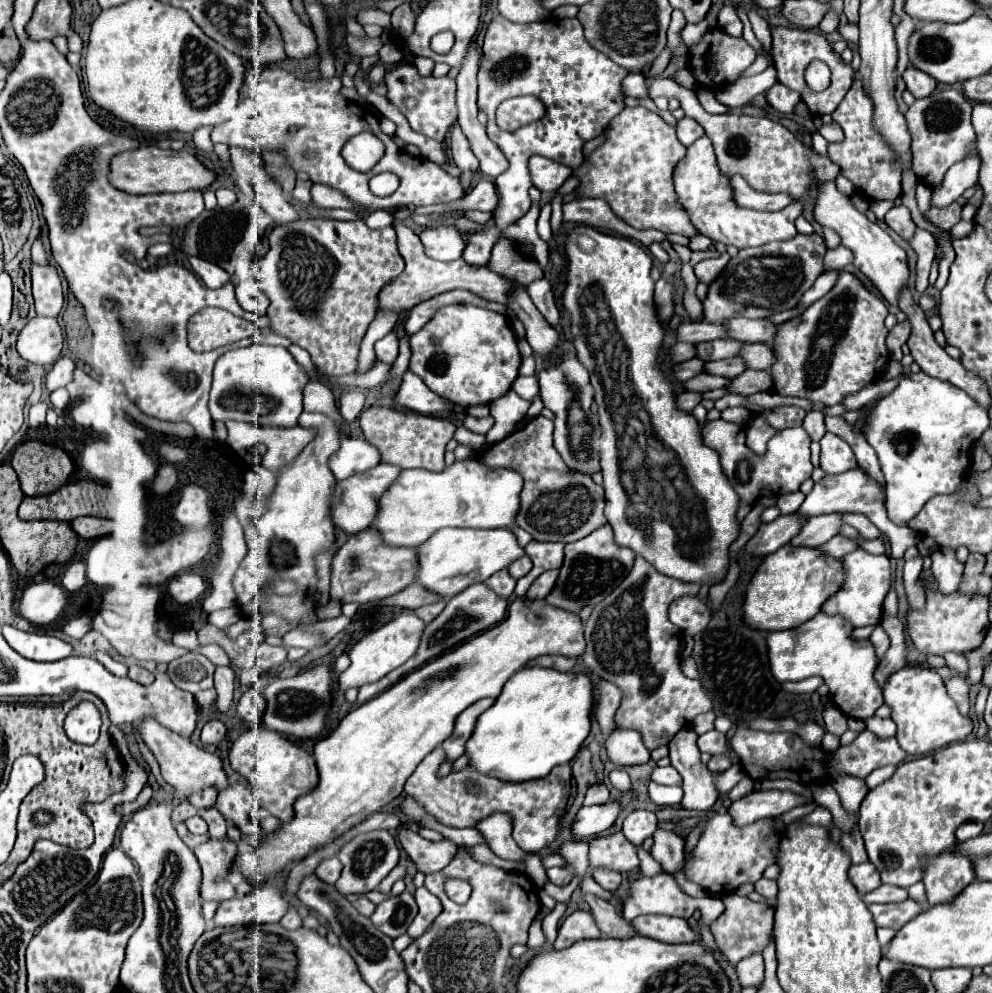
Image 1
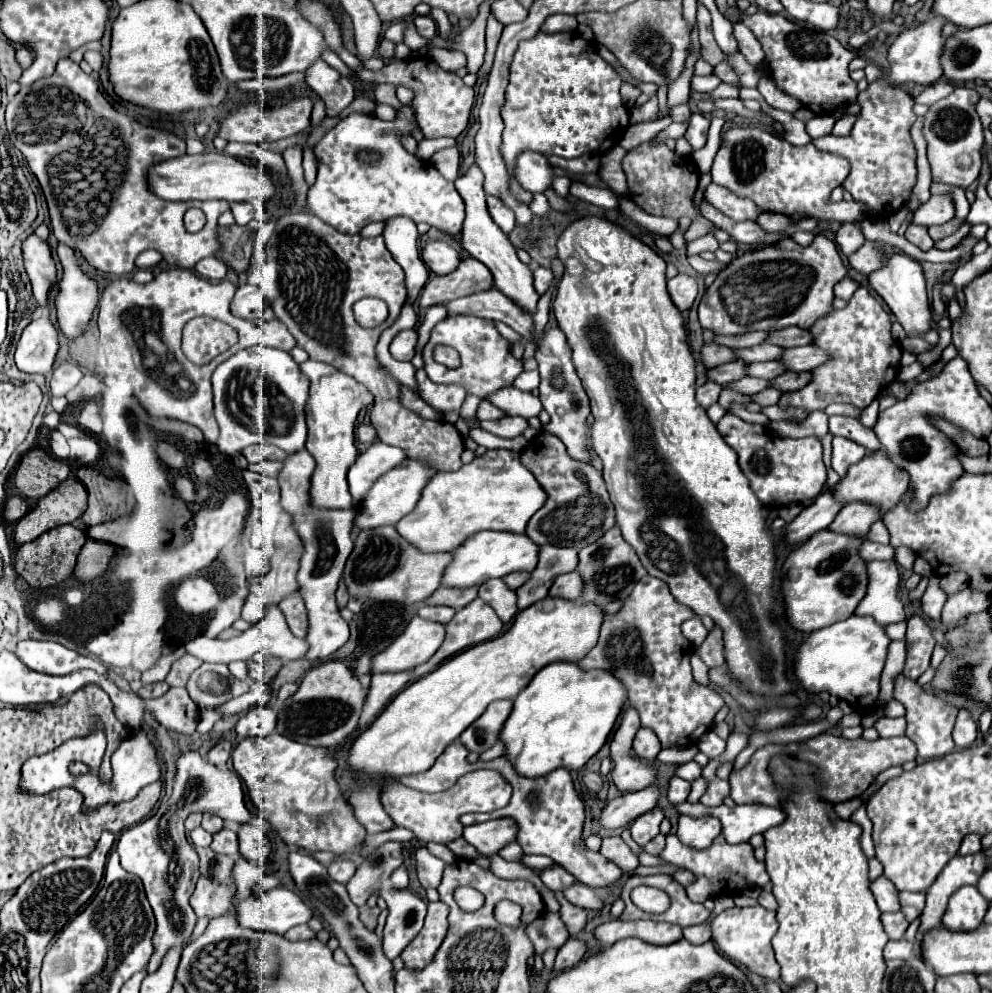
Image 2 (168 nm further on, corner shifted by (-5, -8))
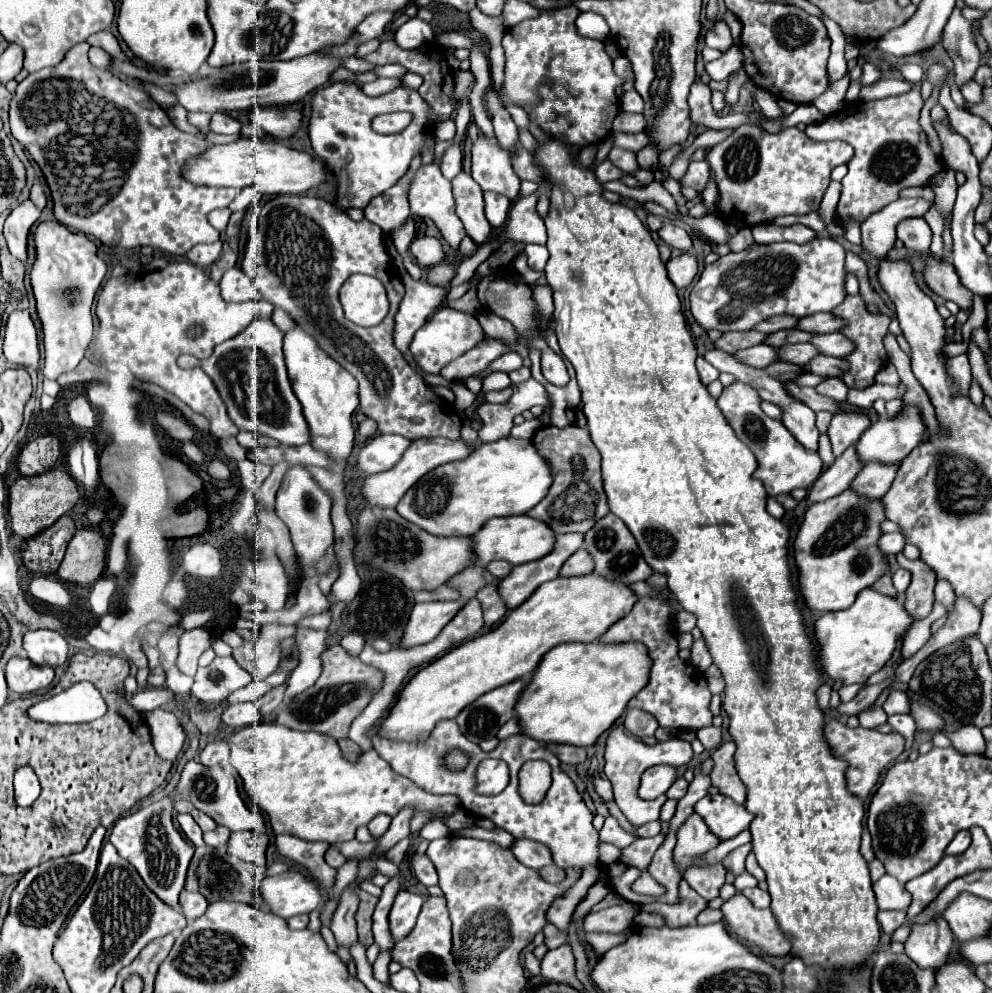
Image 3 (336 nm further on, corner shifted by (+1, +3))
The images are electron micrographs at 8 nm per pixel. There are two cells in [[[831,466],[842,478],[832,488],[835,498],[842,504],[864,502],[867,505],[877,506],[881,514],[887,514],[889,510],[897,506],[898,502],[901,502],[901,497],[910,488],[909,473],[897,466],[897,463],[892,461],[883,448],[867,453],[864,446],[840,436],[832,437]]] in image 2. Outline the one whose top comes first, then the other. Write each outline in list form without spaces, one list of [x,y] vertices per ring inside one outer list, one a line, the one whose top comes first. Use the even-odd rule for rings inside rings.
[[[840,436],[832,437],[831,466],[840,478],[846,475],[850,466],[861,461],[866,455],[864,446]]]
[[[880,448],[879,451],[867,453],[861,461],[850,466],[846,475],[832,488],[832,493],[842,504],[864,502],[867,505],[877,506],[881,514],[887,514],[897,506],[898,502],[901,502],[901,497],[910,488],[910,481],[909,473],[897,466],[885,450]]]

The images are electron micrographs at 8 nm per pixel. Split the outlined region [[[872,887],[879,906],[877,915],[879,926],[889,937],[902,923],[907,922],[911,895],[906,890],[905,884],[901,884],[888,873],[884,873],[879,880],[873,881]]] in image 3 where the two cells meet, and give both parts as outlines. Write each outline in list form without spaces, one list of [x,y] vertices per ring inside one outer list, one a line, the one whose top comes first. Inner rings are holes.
[[[888,873],[873,881],[872,887],[879,910],[907,910],[911,904],[911,895],[906,890],[905,884],[901,884]]]
[[[879,910],[877,919],[881,931],[889,937],[902,923],[907,922],[907,910]]]

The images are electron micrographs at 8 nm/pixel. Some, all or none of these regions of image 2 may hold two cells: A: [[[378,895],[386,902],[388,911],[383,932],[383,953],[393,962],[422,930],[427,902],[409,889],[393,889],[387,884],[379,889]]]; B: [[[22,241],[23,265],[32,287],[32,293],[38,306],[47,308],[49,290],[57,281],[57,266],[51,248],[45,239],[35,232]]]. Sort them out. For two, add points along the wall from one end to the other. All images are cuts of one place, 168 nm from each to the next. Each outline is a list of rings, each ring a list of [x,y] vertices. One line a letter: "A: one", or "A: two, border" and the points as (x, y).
A: one
B: one

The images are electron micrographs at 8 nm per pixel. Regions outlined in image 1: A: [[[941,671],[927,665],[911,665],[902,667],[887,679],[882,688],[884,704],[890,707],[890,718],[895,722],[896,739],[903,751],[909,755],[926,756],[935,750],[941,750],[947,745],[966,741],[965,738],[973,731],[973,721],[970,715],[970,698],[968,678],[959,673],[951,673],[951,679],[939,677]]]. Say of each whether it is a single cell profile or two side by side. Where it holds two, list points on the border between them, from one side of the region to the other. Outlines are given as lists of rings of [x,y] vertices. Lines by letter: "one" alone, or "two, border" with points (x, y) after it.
A: two, border (945, 679), (948, 696), (956, 704), (957, 709), (962, 714), (968, 716)

